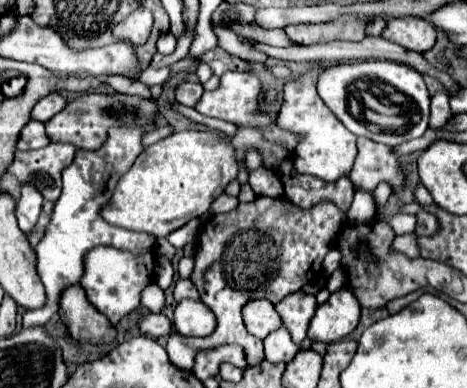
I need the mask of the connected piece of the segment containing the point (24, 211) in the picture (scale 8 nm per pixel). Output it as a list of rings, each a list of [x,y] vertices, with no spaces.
[[[22,184],[22,196],[16,202],[16,218],[18,226],[24,234],[30,234],[30,230],[36,226],[36,220],[42,212],[42,194],[32,184]]]

